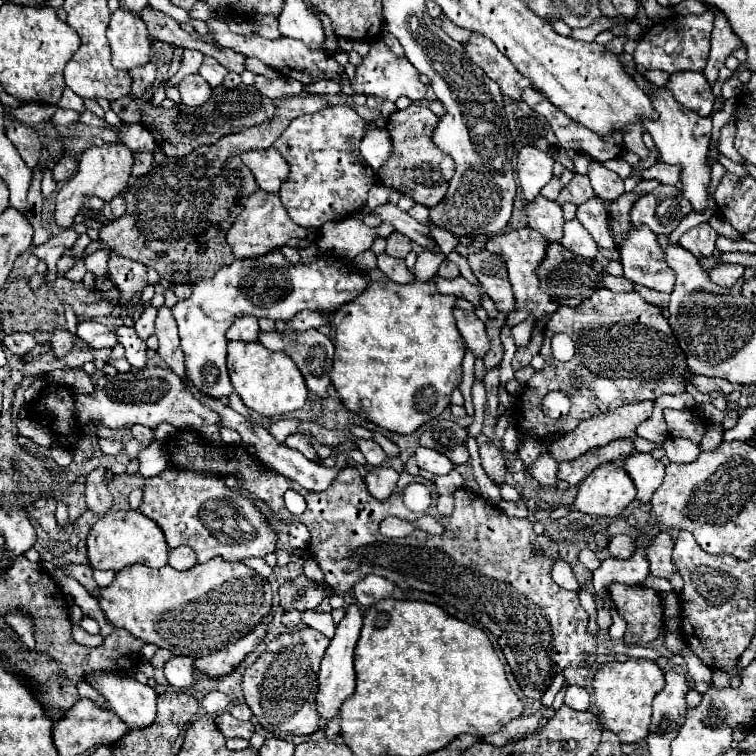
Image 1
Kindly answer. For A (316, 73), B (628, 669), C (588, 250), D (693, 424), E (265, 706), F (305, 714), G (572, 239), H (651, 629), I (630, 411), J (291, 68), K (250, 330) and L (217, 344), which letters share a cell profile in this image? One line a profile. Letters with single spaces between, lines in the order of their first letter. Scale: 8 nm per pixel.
A J
B
C G
D
E F
H
I
K
L

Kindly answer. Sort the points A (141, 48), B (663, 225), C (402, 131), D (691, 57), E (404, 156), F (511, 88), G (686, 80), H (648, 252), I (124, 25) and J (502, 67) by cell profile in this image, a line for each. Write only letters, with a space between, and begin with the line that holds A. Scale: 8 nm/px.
A I
B
C E
D
F J
G
H

